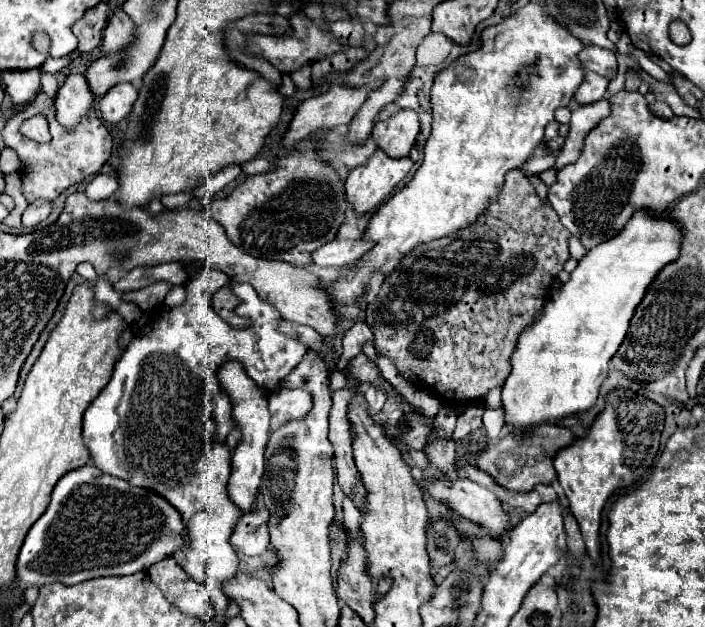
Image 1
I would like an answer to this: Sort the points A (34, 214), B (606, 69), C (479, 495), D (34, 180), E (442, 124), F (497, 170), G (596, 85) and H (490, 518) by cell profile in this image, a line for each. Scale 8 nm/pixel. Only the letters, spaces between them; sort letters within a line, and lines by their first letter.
A
B
C H
D
E F
G

